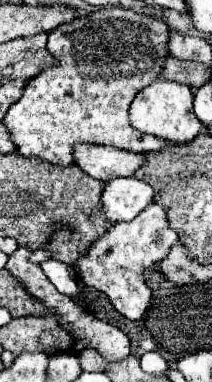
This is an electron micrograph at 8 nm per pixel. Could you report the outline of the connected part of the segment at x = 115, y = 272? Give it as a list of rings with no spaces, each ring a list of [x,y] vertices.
[[[151,203],[133,221],[115,223],[103,237],[99,237],[95,245],[91,245],[91,249],[77,259],[75,271],[81,275],[85,285],[105,293],[123,317],[135,321],[143,317],[151,301],[151,289],[145,283],[143,269],[151,269],[157,261],[161,261],[177,239],[177,231],[167,225],[165,209]]]

